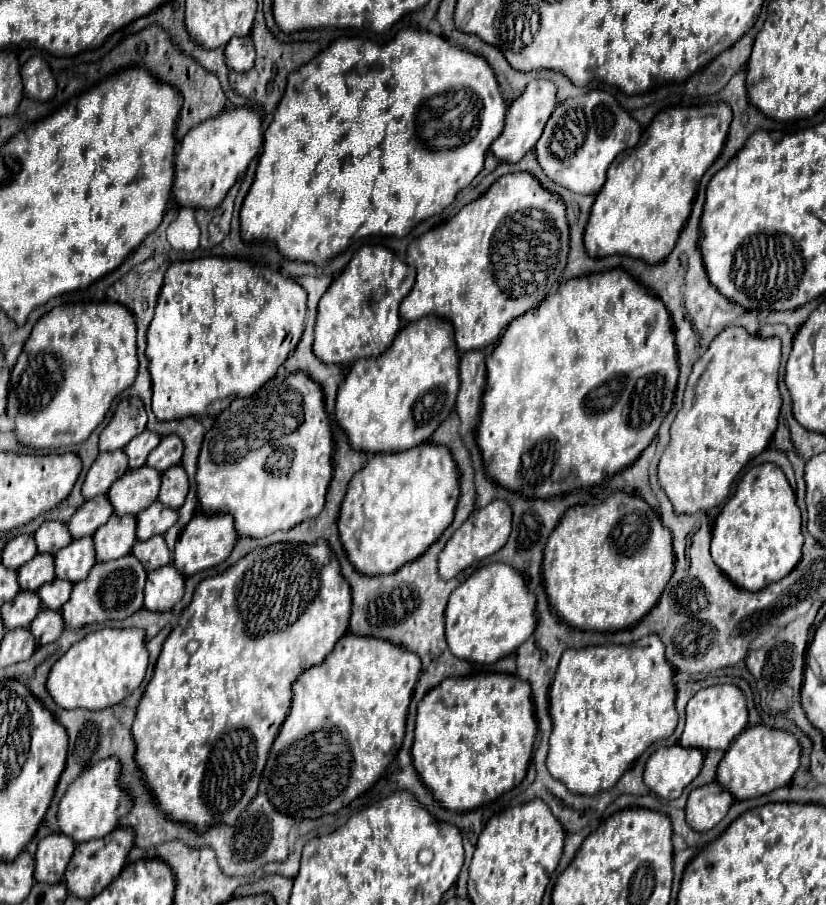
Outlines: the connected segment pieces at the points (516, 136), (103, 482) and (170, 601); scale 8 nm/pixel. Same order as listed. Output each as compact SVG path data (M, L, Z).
M546 79L530 81L526 85L524 93L518 99L514 99L506 111L506 127L504 127L502 135L490 145L494 157L504 163L520 161L530 149L534 149L534 145L540 139L540 133L554 109L556 109L556 85Z
M122 449L100 453L84 479L84 485L82 485L84 499L92 499L96 495L108 493L110 485L118 477L122 477L126 469L128 469L128 457Z
M174 565L160 567L148 573L144 587L144 609L154 613L170 611L184 595L184 577Z

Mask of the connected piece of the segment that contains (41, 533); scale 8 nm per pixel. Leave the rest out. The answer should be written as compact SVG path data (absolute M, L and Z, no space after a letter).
M60 521L42 523L34 533L34 539L38 545L38 553L48 553L48 555L56 555L60 549L64 549L72 541L66 525Z

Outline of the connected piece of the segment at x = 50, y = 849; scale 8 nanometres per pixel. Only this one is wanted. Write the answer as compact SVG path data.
M48 835L38 843L34 879L40 883L60 883L74 853L74 841L66 835Z

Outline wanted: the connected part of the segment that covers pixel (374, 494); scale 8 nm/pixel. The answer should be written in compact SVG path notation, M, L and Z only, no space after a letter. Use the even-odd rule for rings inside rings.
M424 443L404 453L378 453L370 457L366 467L352 477L338 517L340 541L354 569L364 575L388 575L424 555L424 551L454 519L454 509L460 497L458 477L460 475L452 453L434 443Z

